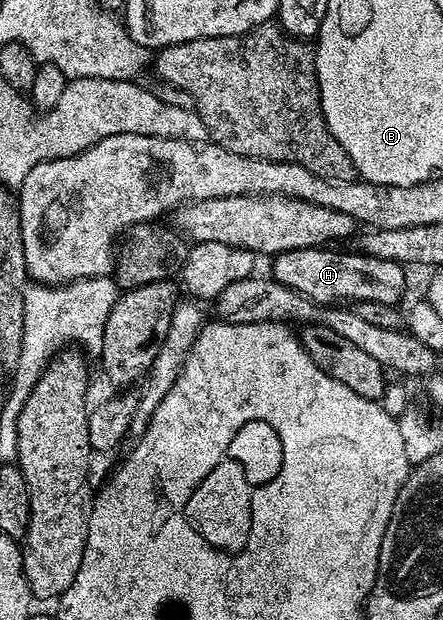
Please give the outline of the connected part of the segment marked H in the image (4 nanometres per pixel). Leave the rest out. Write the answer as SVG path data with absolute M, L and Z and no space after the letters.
M309 246L305 250L285 250L272 259L272 277L293 290L322 304L358 304L373 301L385 306L398 305L405 294L406 267L400 262L358 252L344 254L337 248Z

